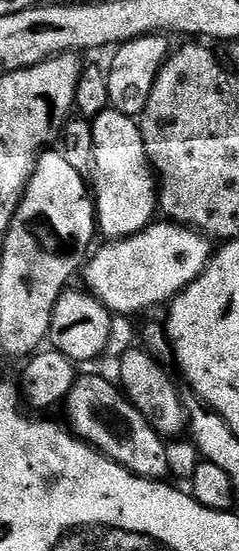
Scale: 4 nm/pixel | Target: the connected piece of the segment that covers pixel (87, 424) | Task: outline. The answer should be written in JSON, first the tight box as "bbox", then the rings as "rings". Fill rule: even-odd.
{"bbox":[64,374,171,480],"rings":[[[79,374],[75,378],[64,401],[65,422],[69,430],[133,475],[139,475],[141,479],[165,480],[171,474],[167,440],[148,425],[146,418],[130,404],[125,394],[111,383],[102,375]]]}

